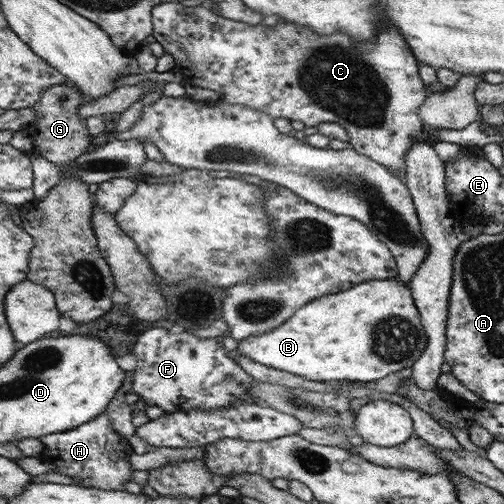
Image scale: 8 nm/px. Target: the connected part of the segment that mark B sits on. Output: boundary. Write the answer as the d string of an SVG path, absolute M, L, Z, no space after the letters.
M396 277L366 281L342 292L315 298L308 302L308 306L301 306L283 325L267 333L238 341L238 347L228 352L228 355L232 359L236 356L247 356L246 358L252 358L254 362L260 362L268 368L289 372L312 381L358 381L372 385L374 381L388 376L390 372L415 365L427 344L426 327L415 305L411 287Z

